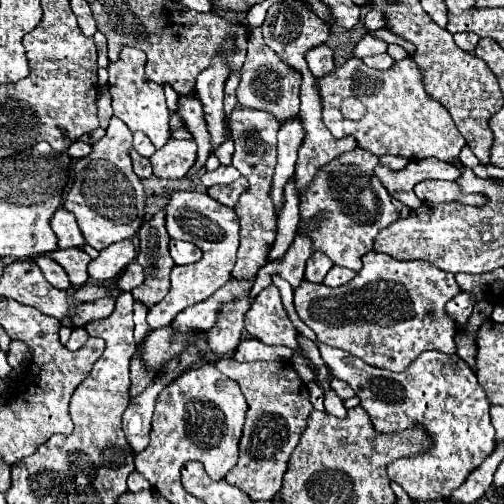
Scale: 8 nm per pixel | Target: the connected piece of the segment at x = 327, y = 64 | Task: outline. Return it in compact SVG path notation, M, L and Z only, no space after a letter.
M318 45L318 47L310 49L306 53L306 63L308 63L308 67L316 79L324 77L326 73L332 73L334 71L332 49L328 45Z

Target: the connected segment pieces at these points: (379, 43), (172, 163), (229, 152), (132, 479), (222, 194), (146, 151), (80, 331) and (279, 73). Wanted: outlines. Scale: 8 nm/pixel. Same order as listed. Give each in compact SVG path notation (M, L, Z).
M366 35L366 37L362 37L362 39L356 43L352 55L354 55L356 59L364 59L364 57L370 57L370 55L386 53L386 47L388 47L388 45L386 45L382 39L376 39L376 37L372 37L372 35Z
M170 139L162 149L158 149L152 157L152 171L160 179L182 179L196 159L196 143L194 141L176 141Z
M229 126L226 128L228 138L217 149L214 150L214 155L220 159L222 165L230 165L230 159L234 153L234 142L231 137Z
M134 471L134 473L130 473L130 477L128 477L128 489L130 491L144 491L144 489L148 489L148 487L152 487L138 471Z
M240 177L238 181L228 183L228 185L214 185L214 187L210 187L206 193L208 193L212 199L220 201L222 205L234 207L236 201L238 201L238 197L240 197L240 193L246 191L246 189L248 189L248 181L246 181L244 177Z
M134 133L134 149L142 155L142 157L150 157L156 149L154 149L154 145L152 145L152 141L144 135L144 133Z
M76 327L76 329L72 329L72 335L70 335L68 343L66 343L66 349L76 351L76 349L80 349L86 343L86 339L88 339L86 329L84 327Z
M254 29L248 39L248 55L242 67L242 81L236 89L236 99L242 107L262 109L280 119L280 125L290 121L290 117L298 115L300 107L300 75L294 73L262 39L262 31Z

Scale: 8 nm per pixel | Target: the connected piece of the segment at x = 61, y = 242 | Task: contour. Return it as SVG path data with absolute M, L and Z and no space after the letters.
M58 209L50 221L56 237L58 237L58 249L70 249L70 247L82 247L84 237L78 229L78 223L72 213Z

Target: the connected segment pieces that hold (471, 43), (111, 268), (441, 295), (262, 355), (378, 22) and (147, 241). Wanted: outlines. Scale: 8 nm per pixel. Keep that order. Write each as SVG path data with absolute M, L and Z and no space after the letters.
M458 33L458 35L454 35L454 41L456 41L456 45L462 49L462 51L468 51L468 53L472 53L474 51L474 47L476 47L476 43L478 43L478 35L474 35L474 33Z
M130 239L112 243L106 249L102 249L96 259L90 261L88 275L94 281L98 281L98 283L110 281L112 277L118 275L118 271L122 267L126 267L128 263L132 263L134 257L136 257L136 253L134 253L134 245L132 245Z
M370 251L364 255L364 267L356 273L352 281L342 287L326 287L324 283L302 279L302 283L294 289L294 307L300 319L318 335L320 343L338 347L354 357L360 357L372 367L382 367L398 373L424 351L436 349L448 355L456 351L454 323L444 313L444 305L458 293L460 287L454 281L454 273L440 271L426 261L396 261L390 255Z
M256 339L240 341L234 359L236 361L262 361L262 359L274 359L274 361L288 361L292 357L292 349L288 347L274 347L264 345Z
M368 11L368 15L364 17L364 27L370 29L370 31L376 31L376 29L382 29L386 25L382 13L376 13L376 11Z
M164 209L140 227L140 253L136 261L144 267L146 281L132 291L134 299L140 299L146 307L162 301L170 289L170 269L174 261L168 251L170 235L166 233Z

